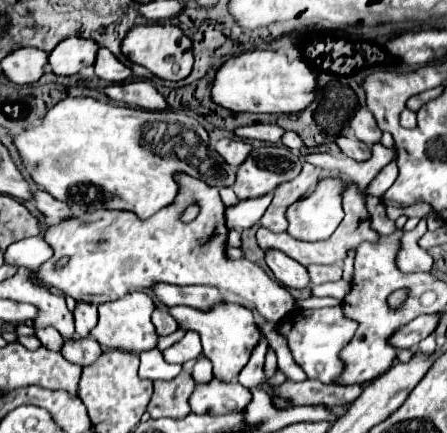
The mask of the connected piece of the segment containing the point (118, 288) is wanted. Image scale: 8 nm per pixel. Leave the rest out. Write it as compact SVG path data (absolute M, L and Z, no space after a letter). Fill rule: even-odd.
M178 173L176 181L180 183L180 193L174 205L160 209L146 221L138 219L130 211L96 209L90 215L74 217L50 227L44 239L54 249L54 255L36 271L36 275L46 285L54 285L76 301L88 303L116 301L130 291L164 281L174 285L214 285L218 289L232 291L252 303L254 311L272 323L278 323L284 315L294 311L294 297L262 267L246 259L232 261L226 257L226 207L220 201L218 189L184 173ZM194 201L202 207L200 215L192 223L182 223L178 215ZM62 257L68 257L68 263L66 267L56 269L56 263Z

